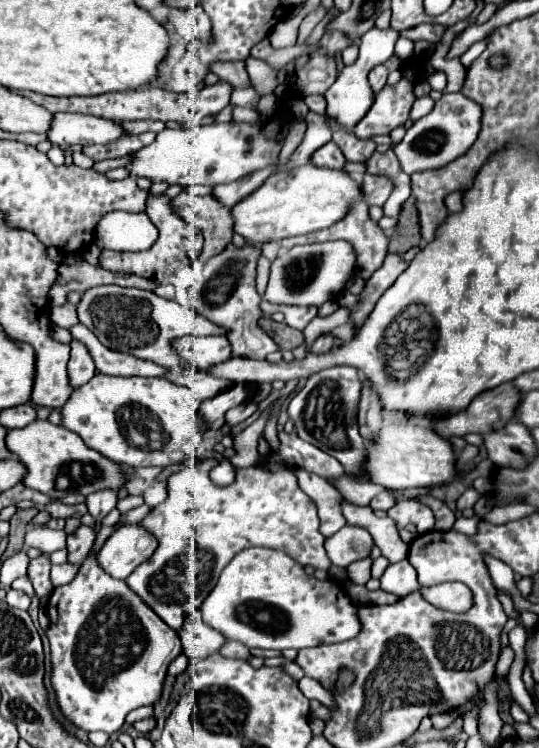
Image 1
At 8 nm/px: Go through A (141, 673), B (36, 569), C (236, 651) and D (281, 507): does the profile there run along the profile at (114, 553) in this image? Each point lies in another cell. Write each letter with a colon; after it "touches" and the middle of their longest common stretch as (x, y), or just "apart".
A: touches (105, 572)
B: apart
C: apart
D: touches (151, 554)

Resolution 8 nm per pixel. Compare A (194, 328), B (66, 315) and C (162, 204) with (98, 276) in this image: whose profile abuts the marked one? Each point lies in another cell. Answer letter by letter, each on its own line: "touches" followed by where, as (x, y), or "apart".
A: touches (119, 285)
B: touches (58, 305)
C: touches (117, 271)

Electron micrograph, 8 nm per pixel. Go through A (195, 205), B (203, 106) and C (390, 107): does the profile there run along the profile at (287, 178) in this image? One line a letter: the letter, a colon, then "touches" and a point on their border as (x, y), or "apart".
A: touches (232, 221)
B: apart
C: apart

